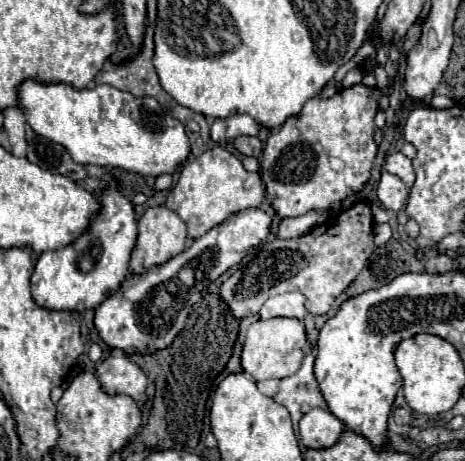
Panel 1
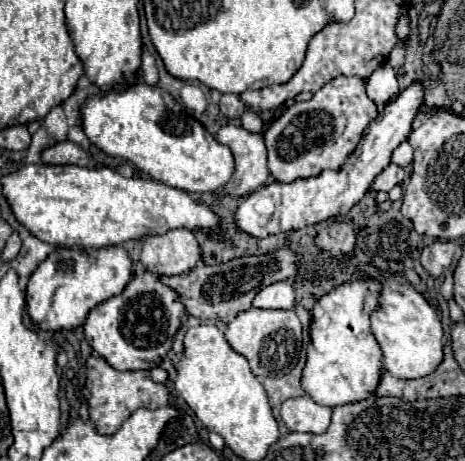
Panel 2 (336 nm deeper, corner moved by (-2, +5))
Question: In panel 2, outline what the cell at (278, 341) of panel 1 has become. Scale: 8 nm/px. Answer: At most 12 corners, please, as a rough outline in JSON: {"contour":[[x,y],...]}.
{"contour":[[250,308],[226,326],[256,376],[300,358],[294,310]]}

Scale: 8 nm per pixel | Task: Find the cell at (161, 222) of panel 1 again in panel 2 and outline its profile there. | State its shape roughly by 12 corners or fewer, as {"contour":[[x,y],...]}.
{"contour":[[188,228],[146,236],[142,268],[176,276],[194,268],[200,246]]}

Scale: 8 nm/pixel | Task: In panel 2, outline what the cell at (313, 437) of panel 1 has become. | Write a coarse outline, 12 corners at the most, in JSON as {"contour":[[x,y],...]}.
{"contour":[[290,398],[280,416],[292,432],[322,434],[332,408]]}

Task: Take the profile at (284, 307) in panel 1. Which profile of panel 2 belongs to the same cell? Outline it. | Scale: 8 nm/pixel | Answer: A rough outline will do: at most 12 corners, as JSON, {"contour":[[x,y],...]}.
{"contour":[[290,282],[270,284],[254,298],[254,308],[294,308]]}

